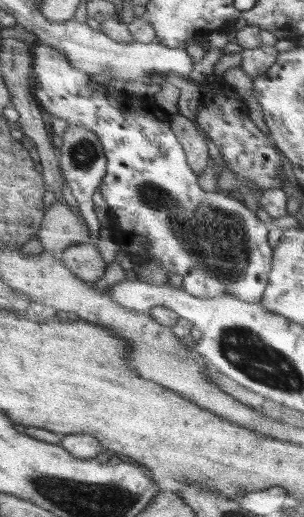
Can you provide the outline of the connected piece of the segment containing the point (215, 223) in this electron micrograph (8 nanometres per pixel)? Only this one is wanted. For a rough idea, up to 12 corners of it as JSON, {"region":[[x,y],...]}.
{"region":[[35,47],[40,107],[103,146],[132,263],[260,301],[270,226],[202,191],[171,115]]}

